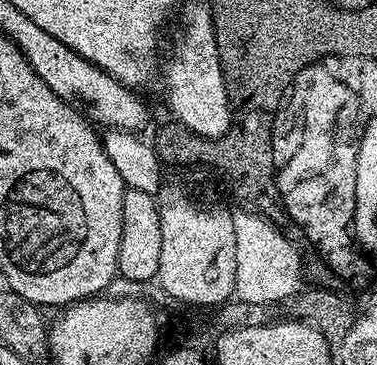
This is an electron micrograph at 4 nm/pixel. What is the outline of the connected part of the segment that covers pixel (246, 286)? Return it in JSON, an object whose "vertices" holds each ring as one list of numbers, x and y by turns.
{"vertices":[[237,209,232,216,235,225,236,298,255,305,281,305,281,302,292,300,303,287,303,266,296,245,281,232,284,230,276,222,264,215]]}

